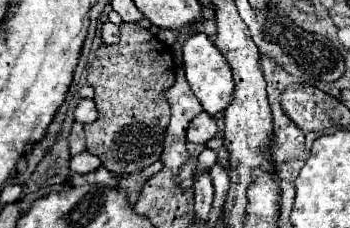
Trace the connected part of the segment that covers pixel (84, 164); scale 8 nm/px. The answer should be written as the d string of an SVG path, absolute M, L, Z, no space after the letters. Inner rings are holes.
M89 151L71 157L71 171L81 173L81 175L83 175L83 173L91 173L91 171L95 171L99 165L101 165L99 159L97 159L95 155L91 155Z

